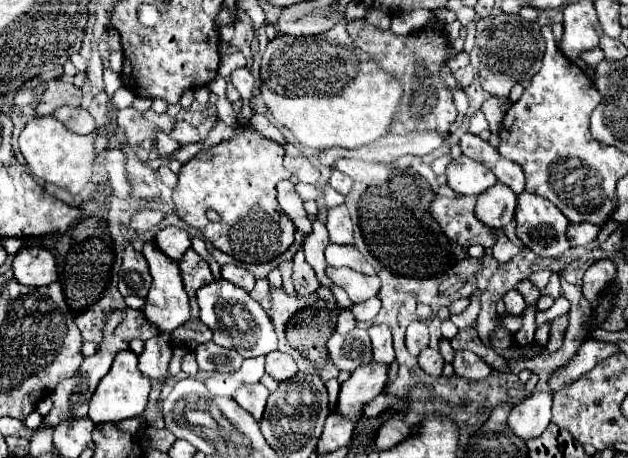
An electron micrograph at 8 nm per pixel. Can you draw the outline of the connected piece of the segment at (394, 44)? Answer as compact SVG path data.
M366 20L350 22L348 32L354 38L354 44L362 48L374 62L378 62L382 70L394 76L404 90L390 134L408 134L412 130L434 130L442 134L442 138L448 138L450 126L456 120L456 106L450 88L440 78L440 66L444 64L448 48L446 36L432 28L422 28L408 36L396 36L390 30L382 32L374 28Z

